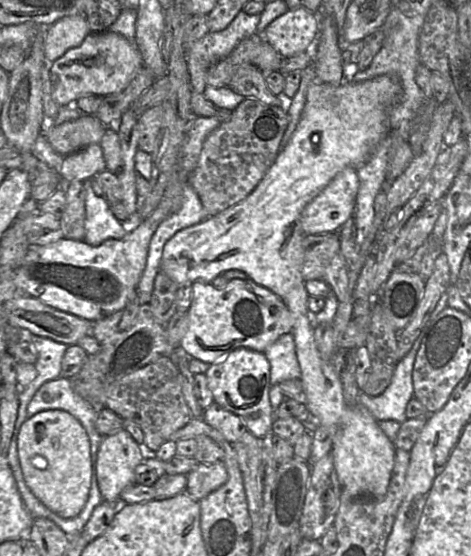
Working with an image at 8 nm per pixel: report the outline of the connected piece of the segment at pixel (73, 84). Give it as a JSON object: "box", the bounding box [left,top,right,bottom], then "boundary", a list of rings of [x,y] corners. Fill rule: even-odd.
{"box":[49,30,144,106],"boundary":[[[110,30],[90,33],[81,45],[69,49],[49,64],[52,98],[57,105],[64,106],[88,95],[106,97],[119,93],[143,67],[144,63],[135,42]]]}

